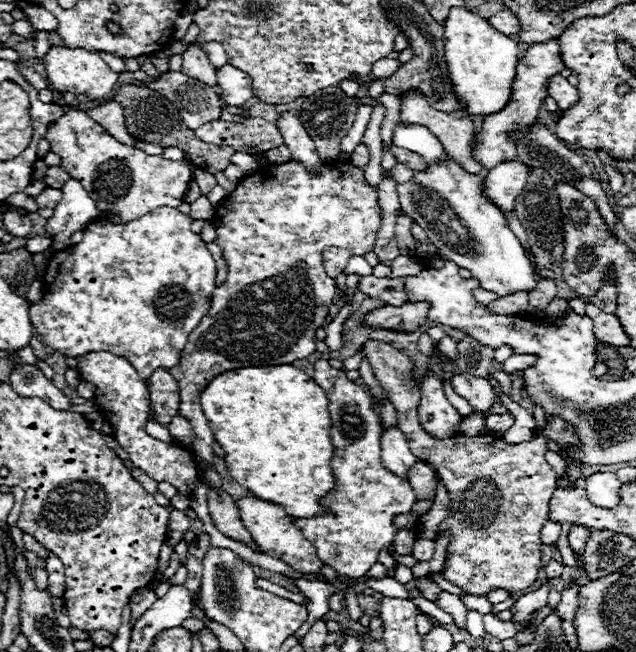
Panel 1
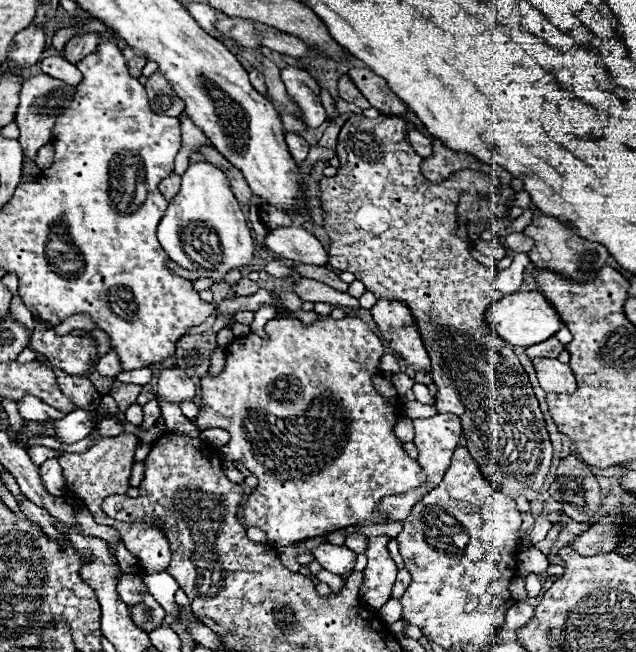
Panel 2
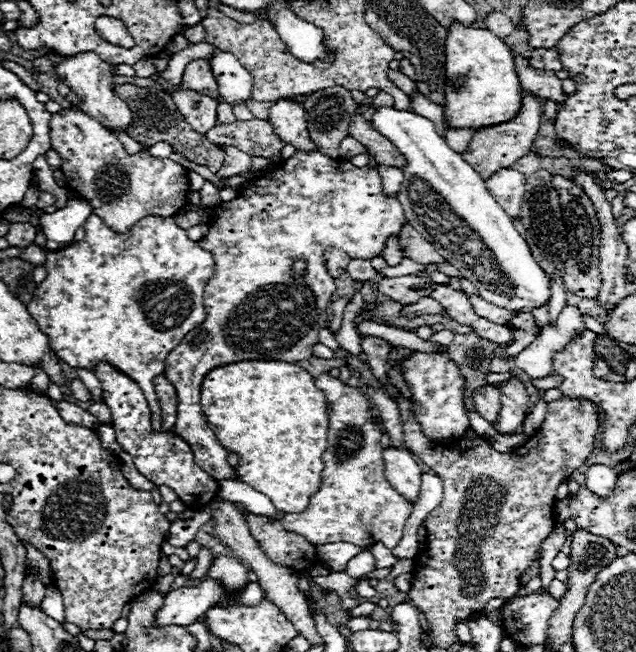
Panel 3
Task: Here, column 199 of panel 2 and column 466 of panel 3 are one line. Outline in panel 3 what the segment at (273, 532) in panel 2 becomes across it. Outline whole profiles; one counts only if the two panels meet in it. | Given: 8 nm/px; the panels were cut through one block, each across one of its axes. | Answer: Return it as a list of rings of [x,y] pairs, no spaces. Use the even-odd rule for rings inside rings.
[[[416,352],[402,364],[404,380],[412,388],[412,402],[414,402],[414,416],[422,426],[422,432],[434,442],[452,442],[462,438],[466,428],[470,426],[466,406],[464,406],[464,378],[458,366],[442,356],[442,354],[422,354]]]

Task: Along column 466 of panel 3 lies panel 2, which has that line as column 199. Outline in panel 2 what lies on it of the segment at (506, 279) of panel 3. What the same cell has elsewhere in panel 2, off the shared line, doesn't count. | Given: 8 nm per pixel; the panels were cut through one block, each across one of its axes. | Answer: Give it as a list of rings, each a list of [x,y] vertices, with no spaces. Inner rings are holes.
[[[208,162],[190,164],[186,174],[182,174],[182,188],[160,220],[158,240],[170,260],[196,272],[198,278],[210,278],[214,284],[222,282],[230,270],[240,270],[254,262],[254,238],[240,204],[234,198],[224,172]]]

